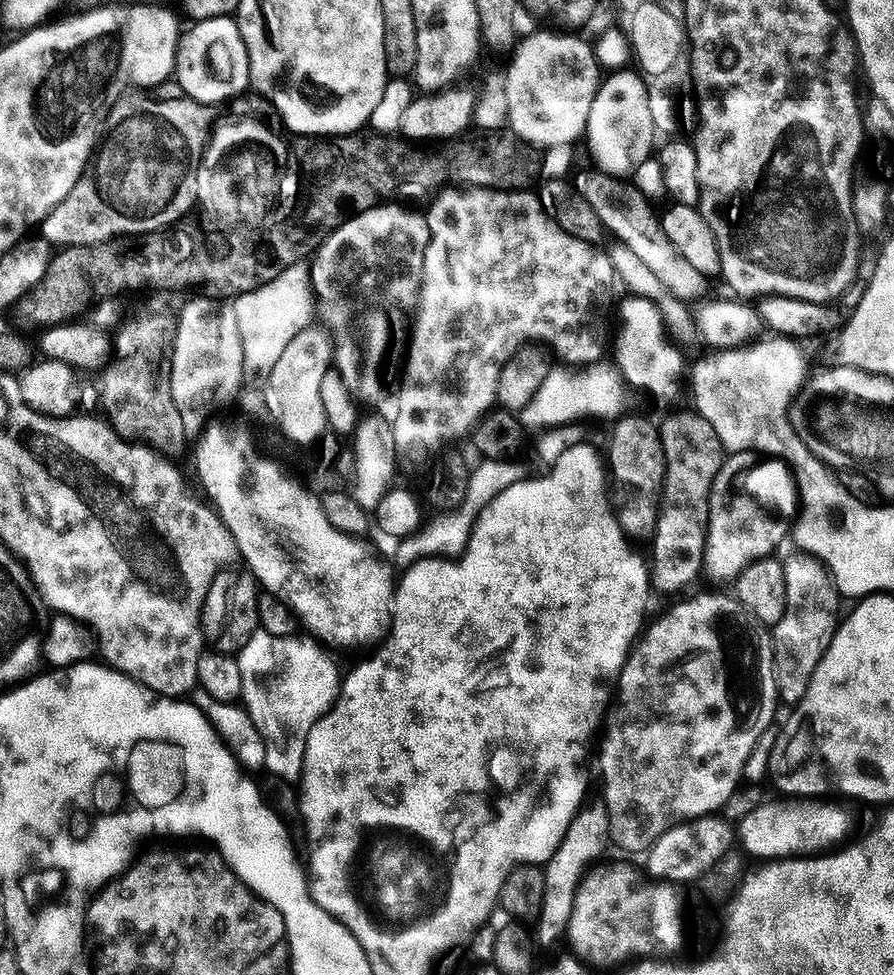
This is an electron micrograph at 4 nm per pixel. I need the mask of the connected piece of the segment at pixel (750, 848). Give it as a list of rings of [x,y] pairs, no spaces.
[[[776,798],[758,806],[758,810],[750,810],[746,818],[738,822],[738,840],[742,844],[748,840],[748,845],[743,848],[747,855],[758,858],[761,852],[784,852],[788,858],[804,858],[809,854],[820,854],[833,846],[839,845],[844,835],[848,832],[848,816],[836,804],[827,804],[824,798]]]

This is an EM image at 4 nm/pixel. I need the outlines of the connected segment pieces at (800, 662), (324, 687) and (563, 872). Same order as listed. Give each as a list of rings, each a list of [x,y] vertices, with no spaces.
[[[807,554],[795,555],[783,557],[786,606],[782,618],[770,628],[774,682],[779,699],[783,703],[785,700],[788,706],[796,705],[806,694],[806,686],[810,686],[811,676],[835,636],[838,627],[836,615],[842,602],[842,596],[824,564]]]
[[[257,630],[238,653],[242,704],[264,740],[264,768],[272,771],[280,782],[299,781],[304,768],[306,738],[314,722],[336,703],[342,683],[342,672],[323,652],[325,649],[315,639],[300,639],[299,635],[275,636]]]
[[[596,798],[596,801],[589,801],[572,816],[570,826],[559,844],[558,850],[544,866],[545,890],[543,894],[543,905],[536,926],[538,926],[538,938],[540,941],[550,944],[560,939],[567,931],[569,918],[573,912],[573,902],[576,897],[579,883],[585,875],[586,869],[598,857],[605,844],[608,844],[609,812],[603,799]]]

